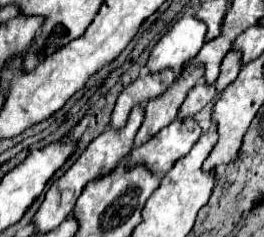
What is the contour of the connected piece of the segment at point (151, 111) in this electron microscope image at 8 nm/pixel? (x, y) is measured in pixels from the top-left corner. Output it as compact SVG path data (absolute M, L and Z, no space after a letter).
M189 68L181 76L177 76L173 86L169 86L169 90L163 96L147 102L141 130L135 136L137 146L143 146L145 142L149 142L161 128L165 128L175 120L187 92L201 80L201 76L203 76L201 68Z

